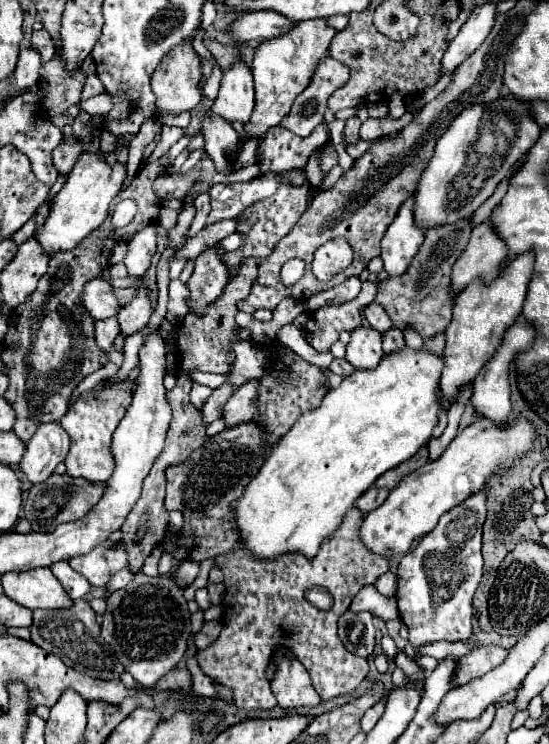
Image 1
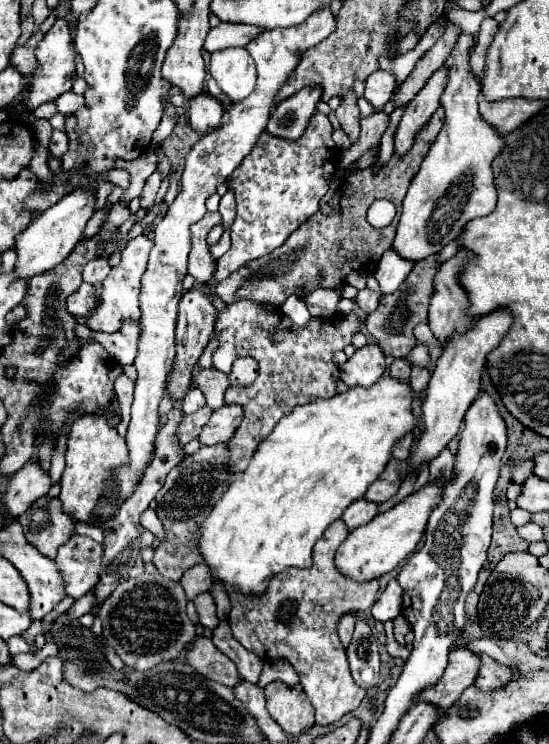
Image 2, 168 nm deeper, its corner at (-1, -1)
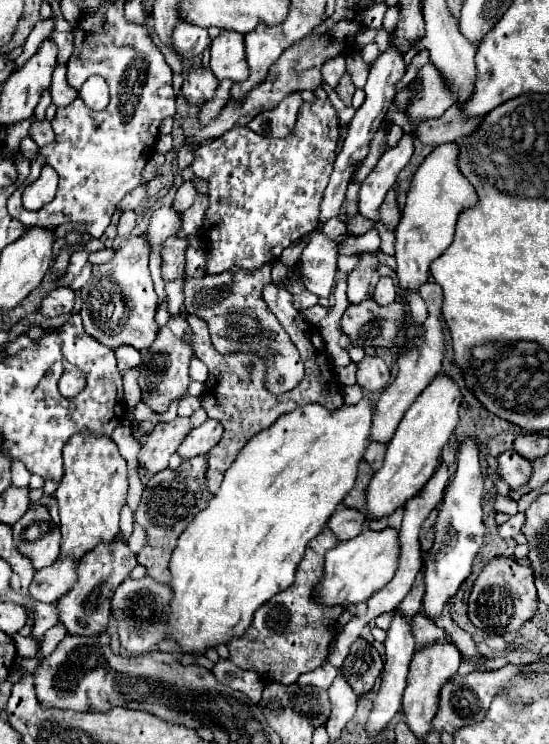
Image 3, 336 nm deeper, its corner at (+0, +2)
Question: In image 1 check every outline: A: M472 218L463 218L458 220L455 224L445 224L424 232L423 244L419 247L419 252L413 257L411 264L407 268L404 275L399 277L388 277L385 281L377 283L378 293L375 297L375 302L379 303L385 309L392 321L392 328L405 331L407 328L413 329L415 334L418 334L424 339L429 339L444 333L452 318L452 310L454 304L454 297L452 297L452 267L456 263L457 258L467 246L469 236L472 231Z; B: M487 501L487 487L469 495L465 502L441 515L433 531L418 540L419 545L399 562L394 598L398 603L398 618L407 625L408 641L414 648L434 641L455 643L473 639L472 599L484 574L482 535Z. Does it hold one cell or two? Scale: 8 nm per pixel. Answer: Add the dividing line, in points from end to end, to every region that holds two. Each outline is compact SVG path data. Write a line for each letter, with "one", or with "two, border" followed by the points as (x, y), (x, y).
A: one
B: one

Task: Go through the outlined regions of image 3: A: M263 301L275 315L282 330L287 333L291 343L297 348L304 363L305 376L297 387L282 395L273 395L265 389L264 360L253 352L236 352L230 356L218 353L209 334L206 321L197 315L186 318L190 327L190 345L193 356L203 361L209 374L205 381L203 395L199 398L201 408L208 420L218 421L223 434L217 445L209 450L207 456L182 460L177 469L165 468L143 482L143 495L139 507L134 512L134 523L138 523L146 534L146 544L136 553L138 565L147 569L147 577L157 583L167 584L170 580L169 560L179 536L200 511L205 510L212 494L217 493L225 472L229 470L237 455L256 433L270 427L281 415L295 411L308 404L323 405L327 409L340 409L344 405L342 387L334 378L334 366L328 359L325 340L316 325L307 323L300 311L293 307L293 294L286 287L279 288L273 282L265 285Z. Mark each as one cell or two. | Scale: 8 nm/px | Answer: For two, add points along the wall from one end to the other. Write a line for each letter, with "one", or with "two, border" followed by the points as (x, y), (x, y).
A: two, border (206, 456), (205, 486), (212, 493)

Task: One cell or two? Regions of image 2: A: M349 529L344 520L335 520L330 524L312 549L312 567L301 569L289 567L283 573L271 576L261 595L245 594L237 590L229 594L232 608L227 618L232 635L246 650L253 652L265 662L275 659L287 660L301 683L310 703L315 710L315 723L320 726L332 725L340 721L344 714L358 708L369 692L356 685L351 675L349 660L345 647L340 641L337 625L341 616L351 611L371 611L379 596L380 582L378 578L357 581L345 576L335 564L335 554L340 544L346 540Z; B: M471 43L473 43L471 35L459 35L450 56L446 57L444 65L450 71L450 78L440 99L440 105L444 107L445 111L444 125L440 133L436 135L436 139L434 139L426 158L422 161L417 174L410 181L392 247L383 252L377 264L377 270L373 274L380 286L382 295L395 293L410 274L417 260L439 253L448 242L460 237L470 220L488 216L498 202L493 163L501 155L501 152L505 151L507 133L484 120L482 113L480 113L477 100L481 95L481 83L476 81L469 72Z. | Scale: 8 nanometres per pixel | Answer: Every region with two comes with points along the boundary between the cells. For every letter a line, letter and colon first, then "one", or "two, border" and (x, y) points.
A: one
B: two, border (392, 247), (403, 256), (414, 263)

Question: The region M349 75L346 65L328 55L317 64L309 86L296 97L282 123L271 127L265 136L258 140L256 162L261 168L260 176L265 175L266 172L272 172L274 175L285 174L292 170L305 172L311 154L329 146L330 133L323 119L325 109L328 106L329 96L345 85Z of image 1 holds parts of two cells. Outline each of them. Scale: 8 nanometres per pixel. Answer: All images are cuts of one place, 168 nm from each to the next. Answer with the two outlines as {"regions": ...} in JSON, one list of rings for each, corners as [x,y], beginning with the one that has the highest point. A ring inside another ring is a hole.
{"regions":[[[[326,55],[317,64],[309,86],[296,97],[280,127],[292,131],[298,137],[309,136],[315,127],[324,123],[329,96],[345,85],[349,75],[346,65]]],[[[321,123],[309,136],[298,137],[280,125],[271,127],[265,136],[258,140],[256,162],[261,168],[260,176],[266,172],[274,175],[288,171],[306,171],[307,161],[313,152],[329,146],[330,138],[327,123]]]]}

